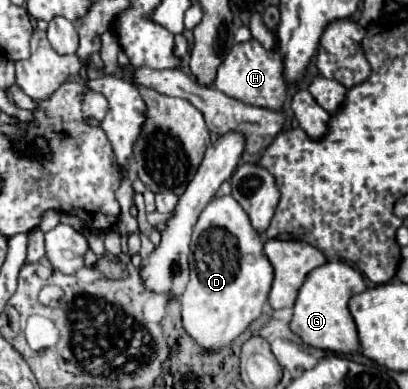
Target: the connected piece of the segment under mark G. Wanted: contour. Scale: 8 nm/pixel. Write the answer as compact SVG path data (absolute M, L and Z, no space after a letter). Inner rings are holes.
M326 262L324 266L312 270L306 282L302 284L294 304L294 316L290 322L292 332L298 334L304 344L310 344L320 350L338 352L338 354L358 352L360 340L358 340L354 318L348 310L348 300L364 290L366 290L366 282L362 274L352 266L348 266L346 262Z

